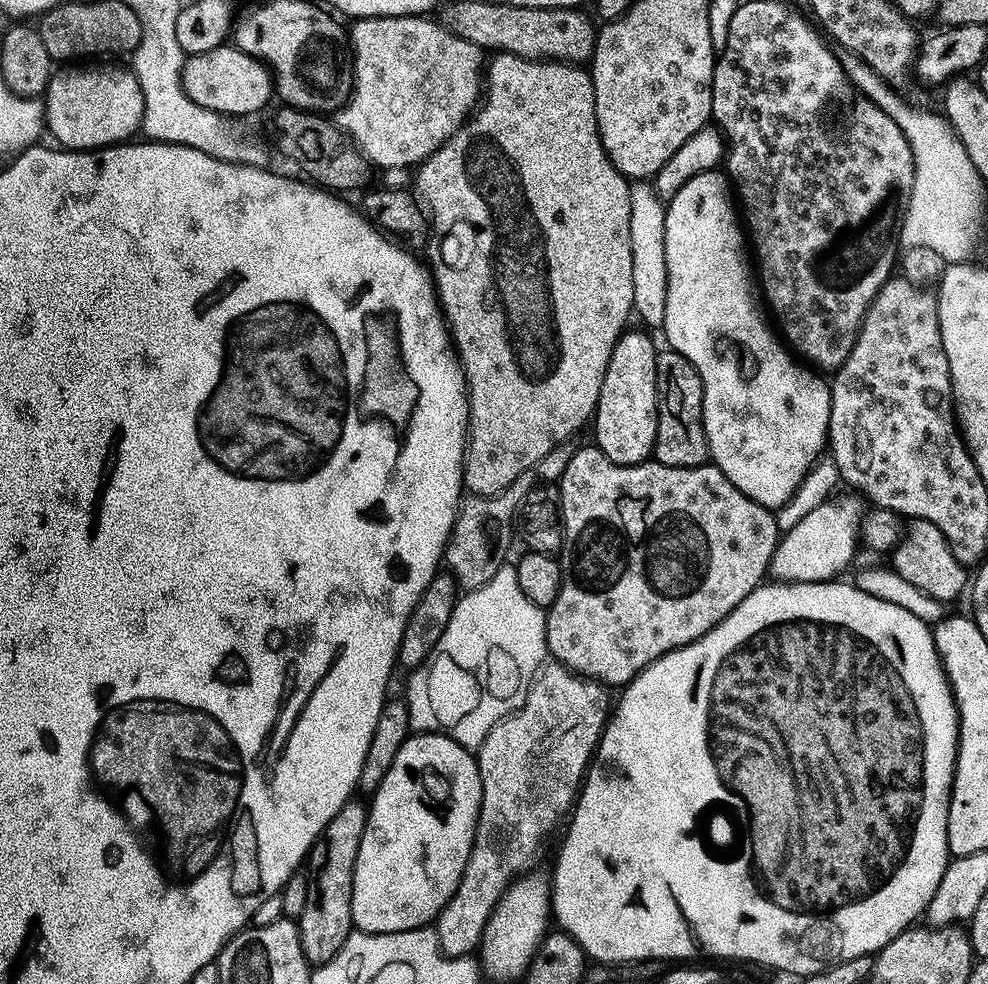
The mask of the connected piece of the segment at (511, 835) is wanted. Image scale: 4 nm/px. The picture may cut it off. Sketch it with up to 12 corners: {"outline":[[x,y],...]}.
{"outline":[[559,662],[478,749],[482,802],[434,921],[471,957],[575,805],[610,719]]}

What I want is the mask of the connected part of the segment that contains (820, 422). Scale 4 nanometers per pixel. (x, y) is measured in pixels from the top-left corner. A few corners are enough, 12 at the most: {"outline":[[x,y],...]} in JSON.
{"outline":[[727,175],[667,201],[662,333],[711,463],[779,510],[832,389],[774,331]]}

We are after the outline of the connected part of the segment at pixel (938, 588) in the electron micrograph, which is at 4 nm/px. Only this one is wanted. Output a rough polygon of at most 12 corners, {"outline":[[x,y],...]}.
{"outline":[[909,519],[890,568],[935,600],[956,600],[969,569],[934,522]]}

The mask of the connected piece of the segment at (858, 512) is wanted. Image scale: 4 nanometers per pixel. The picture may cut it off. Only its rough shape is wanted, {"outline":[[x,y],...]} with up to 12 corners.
{"outline":[[859,495],[824,500],[783,533],[779,555],[801,556],[824,582],[858,546]]}

